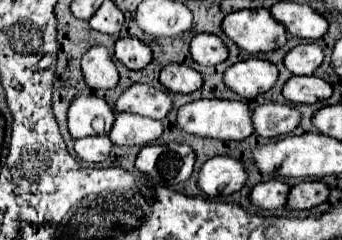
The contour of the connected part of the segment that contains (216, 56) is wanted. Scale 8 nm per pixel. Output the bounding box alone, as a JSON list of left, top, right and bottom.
[190,34,228,64]

